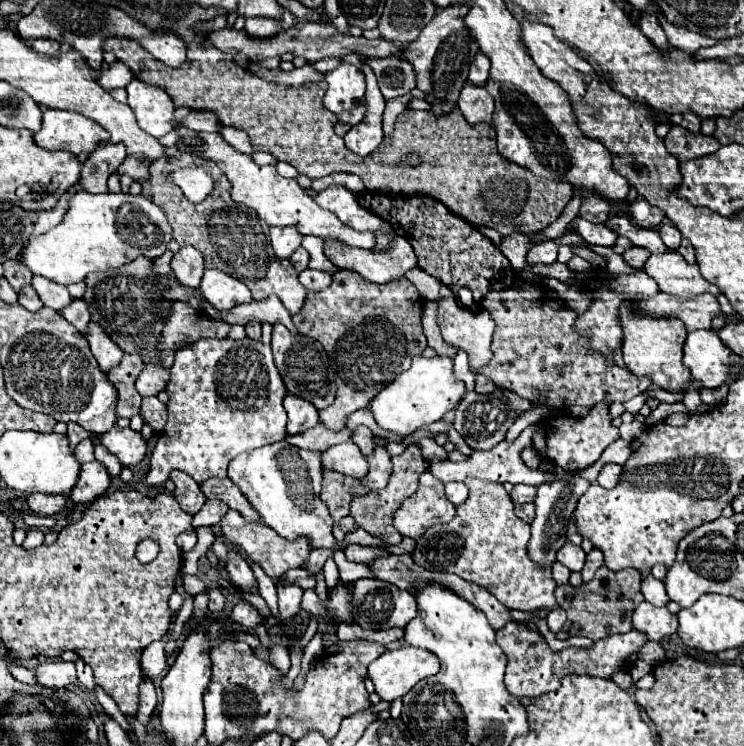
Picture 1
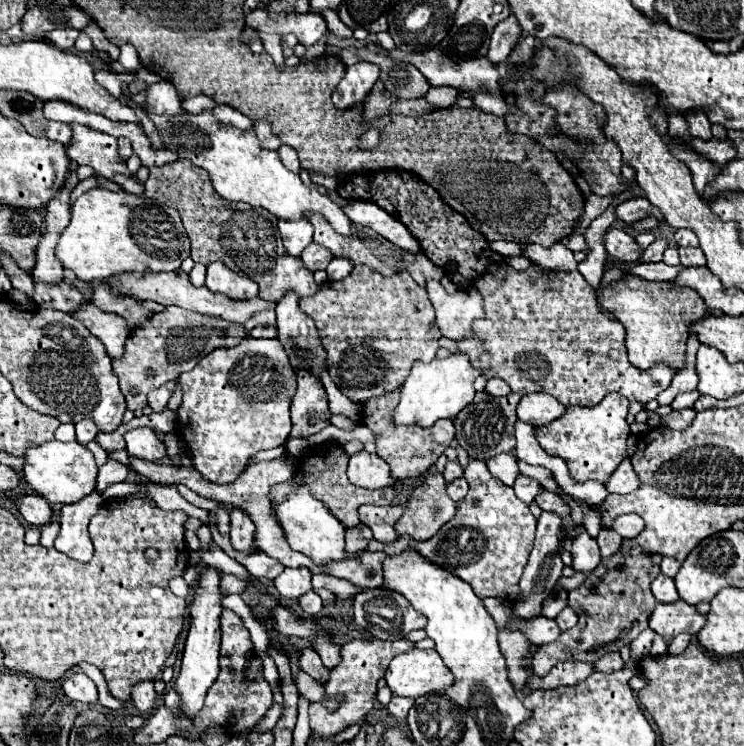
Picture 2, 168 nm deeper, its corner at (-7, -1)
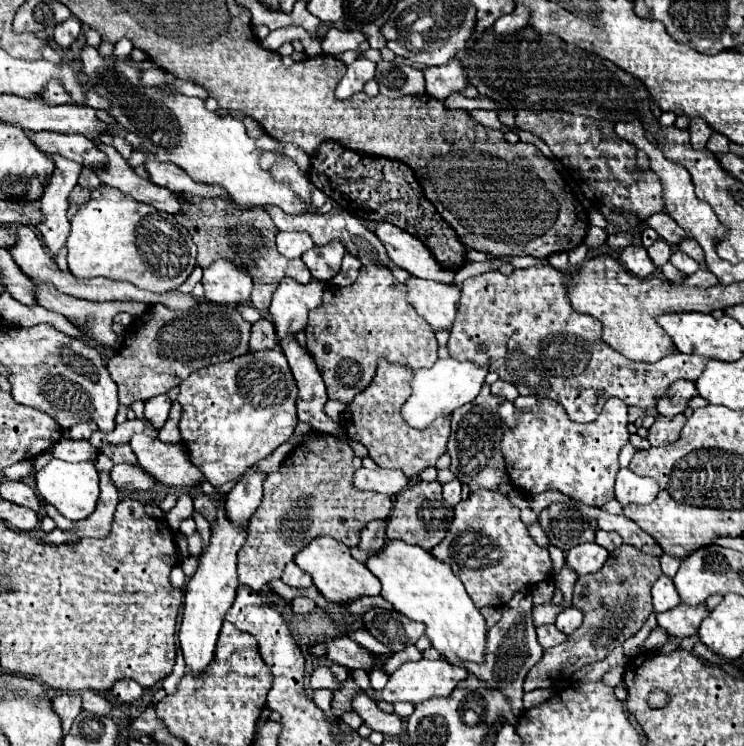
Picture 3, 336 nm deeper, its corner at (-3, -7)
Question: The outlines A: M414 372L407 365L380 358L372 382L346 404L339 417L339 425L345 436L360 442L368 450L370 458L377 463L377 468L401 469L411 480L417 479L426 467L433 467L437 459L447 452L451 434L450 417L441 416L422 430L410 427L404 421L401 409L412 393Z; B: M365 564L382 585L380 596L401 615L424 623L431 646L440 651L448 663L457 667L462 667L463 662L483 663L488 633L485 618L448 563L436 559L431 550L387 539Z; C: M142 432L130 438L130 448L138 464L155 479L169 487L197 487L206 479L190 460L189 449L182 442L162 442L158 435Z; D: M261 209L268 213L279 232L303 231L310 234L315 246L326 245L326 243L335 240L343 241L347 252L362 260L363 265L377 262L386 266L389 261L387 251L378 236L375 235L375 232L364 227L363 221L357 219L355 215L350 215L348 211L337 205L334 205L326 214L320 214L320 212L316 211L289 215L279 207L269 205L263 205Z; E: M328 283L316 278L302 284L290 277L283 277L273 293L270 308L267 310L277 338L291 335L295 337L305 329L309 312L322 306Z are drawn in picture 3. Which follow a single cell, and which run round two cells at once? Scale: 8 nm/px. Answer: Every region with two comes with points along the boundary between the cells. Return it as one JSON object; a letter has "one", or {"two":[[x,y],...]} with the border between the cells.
{"A":"one","B":"one","C":"one","D":"one","E":"one"}

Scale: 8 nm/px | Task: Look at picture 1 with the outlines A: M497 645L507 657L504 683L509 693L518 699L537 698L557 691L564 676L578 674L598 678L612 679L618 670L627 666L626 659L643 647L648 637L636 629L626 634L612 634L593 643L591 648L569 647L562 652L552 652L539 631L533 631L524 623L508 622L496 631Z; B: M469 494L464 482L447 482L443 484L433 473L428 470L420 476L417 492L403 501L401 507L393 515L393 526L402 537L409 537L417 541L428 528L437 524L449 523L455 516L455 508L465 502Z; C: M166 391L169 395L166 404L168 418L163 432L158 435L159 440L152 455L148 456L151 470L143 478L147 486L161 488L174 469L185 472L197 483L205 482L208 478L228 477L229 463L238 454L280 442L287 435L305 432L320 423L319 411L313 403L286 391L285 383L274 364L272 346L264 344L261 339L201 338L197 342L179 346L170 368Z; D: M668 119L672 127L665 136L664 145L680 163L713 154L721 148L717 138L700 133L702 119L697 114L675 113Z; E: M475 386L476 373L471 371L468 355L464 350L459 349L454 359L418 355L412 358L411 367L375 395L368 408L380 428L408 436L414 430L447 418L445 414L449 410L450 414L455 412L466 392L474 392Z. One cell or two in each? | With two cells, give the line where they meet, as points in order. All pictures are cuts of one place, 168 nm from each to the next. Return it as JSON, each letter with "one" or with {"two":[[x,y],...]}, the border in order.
{"A":"one","B":{"two":[[444,484],[444,496],[455,507]]},"C":{"two":[[287,392],[282,400],[282,407],[287,417],[285,429],[288,434]]},"D":{"two":[[672,125],[681,125],[691,132],[699,133]]},"E":{"two":[[453,359],[452,373],[464,384],[466,391]]}}

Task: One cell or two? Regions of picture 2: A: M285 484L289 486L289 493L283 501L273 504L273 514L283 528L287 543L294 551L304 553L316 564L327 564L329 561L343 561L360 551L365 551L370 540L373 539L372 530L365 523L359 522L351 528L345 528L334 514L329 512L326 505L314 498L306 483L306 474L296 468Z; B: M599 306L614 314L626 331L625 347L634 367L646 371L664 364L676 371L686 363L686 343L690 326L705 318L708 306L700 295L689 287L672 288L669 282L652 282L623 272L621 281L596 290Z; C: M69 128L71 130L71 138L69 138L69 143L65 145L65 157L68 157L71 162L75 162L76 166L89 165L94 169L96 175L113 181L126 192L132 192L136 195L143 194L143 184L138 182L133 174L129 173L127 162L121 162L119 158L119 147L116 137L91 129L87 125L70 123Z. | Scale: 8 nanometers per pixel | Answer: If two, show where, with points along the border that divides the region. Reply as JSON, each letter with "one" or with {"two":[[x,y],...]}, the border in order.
{"A":{"two":[[345,528],[343,549],[347,553],[353,554]]},"B":"one","C":"one"}

